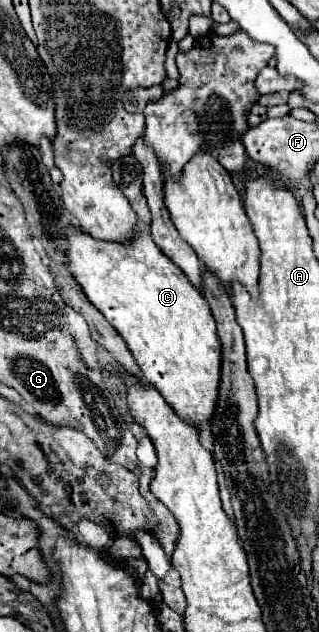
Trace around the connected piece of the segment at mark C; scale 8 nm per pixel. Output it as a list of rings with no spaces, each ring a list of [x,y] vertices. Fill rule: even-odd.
[[[78,228],[68,230],[70,252],[68,268],[74,274],[76,282],[82,286],[88,300],[106,316],[106,320],[116,328],[116,332],[128,344],[134,360],[138,362],[142,376],[152,384],[166,402],[176,410],[178,416],[186,418],[192,426],[200,426],[210,422],[214,414],[214,402],[218,400],[218,374],[220,374],[220,358],[222,346],[216,338],[216,322],[204,300],[202,292],[190,286],[190,280],[182,274],[182,270],[170,262],[162,254],[162,250],[152,242],[146,230],[140,230],[132,242],[102,242]]]

